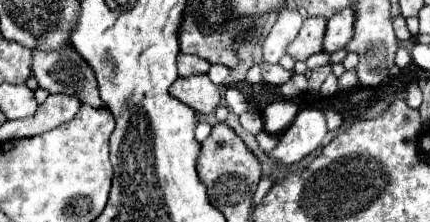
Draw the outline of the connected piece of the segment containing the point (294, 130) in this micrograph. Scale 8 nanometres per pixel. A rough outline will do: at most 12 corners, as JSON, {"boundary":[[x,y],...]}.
{"boundary":[[303,109],[281,133],[271,159],[301,161],[323,145],[321,109]]}

